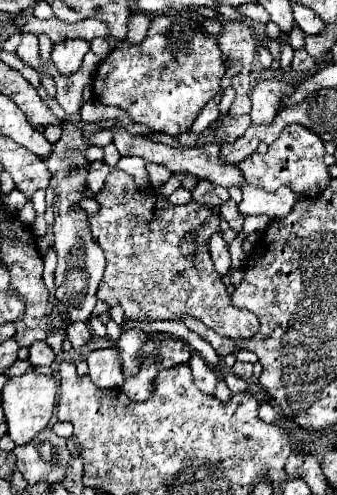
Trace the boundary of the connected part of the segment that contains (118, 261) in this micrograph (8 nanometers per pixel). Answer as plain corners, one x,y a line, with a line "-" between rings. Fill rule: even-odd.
112,169
110,177
106,179
106,187
94,197
100,203
100,211
96,215
90,215
90,227
92,227
92,237
98,241
106,255
106,271
98,287
98,299
106,301
110,307
112,305
122,305
126,319
176,319
180,321
184,315
192,315
200,319
204,325
214,329
216,333
230,337
230,339
246,339
252,337
258,331
258,319
254,313
248,309
238,309
236,305
230,305
230,295
226,291
226,285
222,277
216,273
212,259
206,251
206,241
210,235
218,233
220,227
220,217
212,213
210,207
202,207
194,201
188,205
170,205
168,199
158,191
158,189
144,189
140,191
134,185
134,179
120,171
-
122,189
134,191
132,199
126,199
122,195
-
198,231
198,245
196,245
196,255
192,259
182,257
178,245
184,233

